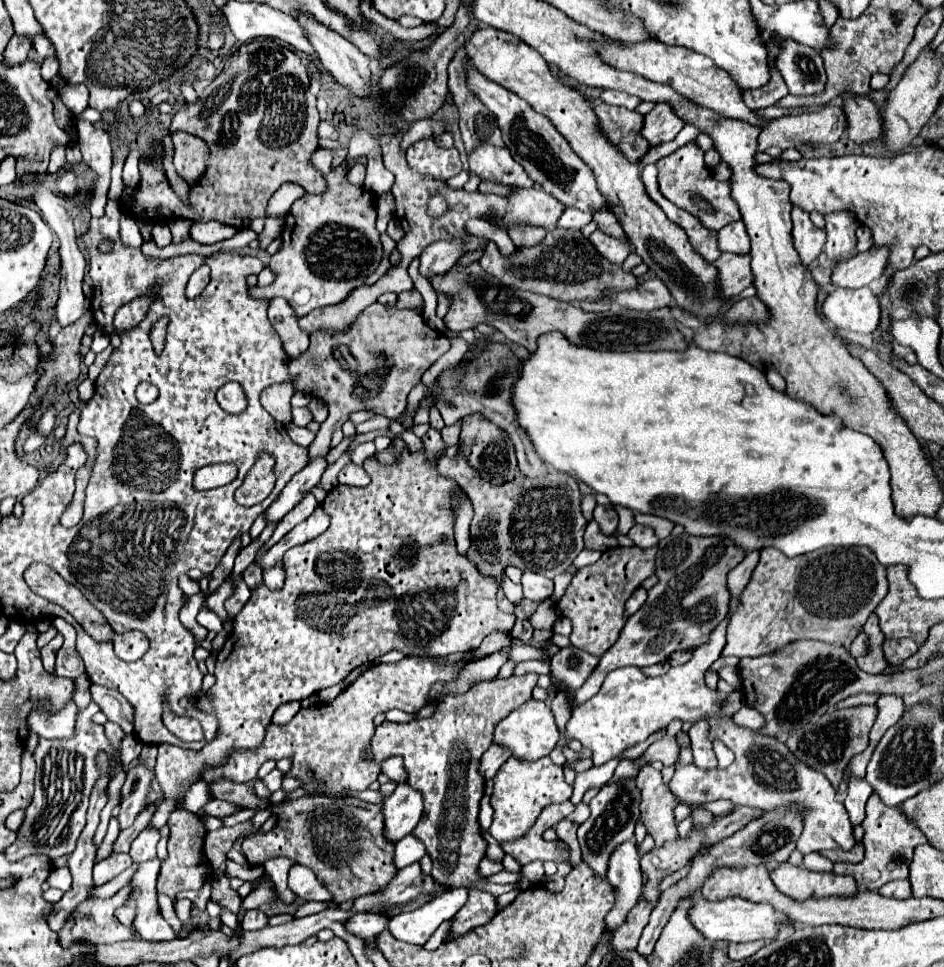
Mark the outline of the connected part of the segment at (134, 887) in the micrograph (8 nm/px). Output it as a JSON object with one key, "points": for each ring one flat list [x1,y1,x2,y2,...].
{"points":[[157,858,151,862,139,864,137,872,129,880,129,888,131,888,129,898,137,906,135,928,143,940,171,940,175,936,175,930,167,924,157,904,155,884,157,884,159,868,161,868,161,862]]}

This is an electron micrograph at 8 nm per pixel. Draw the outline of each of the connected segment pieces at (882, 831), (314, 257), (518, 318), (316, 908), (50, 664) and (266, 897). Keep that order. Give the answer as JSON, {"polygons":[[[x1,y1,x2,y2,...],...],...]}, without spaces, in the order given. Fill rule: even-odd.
{"polygons":[[[871,794,867,800,867,816,861,822,865,834,863,834,863,846,865,846,865,858,859,864,835,864,833,874,847,874,857,880,857,884,865,890,879,890,883,884,891,880,905,880,909,876,909,862,913,856,913,848,919,844,927,844,925,834,911,822,905,820,905,814,901,808,889,808,877,800,877,794]],[[317,148,313,152,311,164,315,164,315,168,323,174,327,188,321,194,305,194,293,202,281,232,283,246,275,256,271,256,271,270,275,280,269,286,250,286,248,289,249,295,257,300,271,300,277,296,285,298,297,318,309,314,315,308,339,304,345,300,345,294,361,286,365,276,369,276,381,260,373,196,365,188,349,186,345,182,345,168,333,168,331,160,331,150],[299,288,307,288,311,292,309,302,303,306,293,302,293,294]],[[477,262,461,270,451,268,445,276,431,280,431,286,437,292,447,292,453,296,449,314,443,318,447,330,453,332,453,336,451,336,451,350,445,356,441,356,441,360,437,360,437,364,433,364,423,374,423,384,427,386,433,386,433,382,445,370,455,368,457,360,461,360,468,350,468,343,457,334,463,330,475,328,479,322,495,326,499,332,505,334,507,340,523,344,529,352,537,348,537,338,541,334,549,334,555,330,563,332,573,344,589,346,595,350,675,350,675,352,681,352,689,346,673,318,661,320,661,318,651,316,649,312,637,312,637,310,625,310,625,314,613,314,613,316,583,312,579,306,559,302,549,296,525,292,525,290,513,290,513,288,503,286,497,280,493,282,493,278,485,274]],[[307,902,300,906,295,913,295,918,302,918,311,914,315,914,327,909,329,902]],[[57,634,47,646,41,648,41,660,43,660,43,668,47,672,55,672,55,660,57,660,57,652,59,652,61,644,63,644,63,636]],[[259,886,257,890,253,890,245,900,243,900,243,908,249,910,249,908,259,908,261,904,269,902,273,898,273,890,269,886]]]}

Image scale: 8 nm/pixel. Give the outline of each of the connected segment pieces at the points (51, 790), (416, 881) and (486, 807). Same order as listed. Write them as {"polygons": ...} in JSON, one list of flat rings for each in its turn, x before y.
{"polygons":[[[91,702,85,710,79,710,77,736,73,740,39,740,39,746,35,750,35,796,25,810,25,822,19,828,17,842,5,850,7,860,15,862,29,854,47,854,53,858,73,852,75,842,85,826,89,792,97,780,95,754,99,750,105,750,107,754,113,752,103,734,103,726,91,720,95,712,99,712,99,706,95,702]],[[415,862,413,866,401,868,399,874,387,884,385,890,373,896,363,896,355,900,355,908,357,912,361,910,371,910,375,904,397,904,397,902,409,902,413,898,417,898,421,892,431,892,435,894,435,886,439,886,439,892,443,892,443,884,433,880,431,874,425,874,421,870,421,864]],[[484,795,480,802,479,824,483,830,489,830,493,820,493,808,490,804,490,796]]]}

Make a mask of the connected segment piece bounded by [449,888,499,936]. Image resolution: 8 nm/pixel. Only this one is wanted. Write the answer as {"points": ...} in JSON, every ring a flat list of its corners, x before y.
{"points":[[473,888,469,892,469,900,461,908,461,912,457,912,457,916,453,916,453,926,451,926,449,936,461,936,469,928,487,924,489,920,493,920,493,916,497,912,499,912,497,898,485,890]]}

